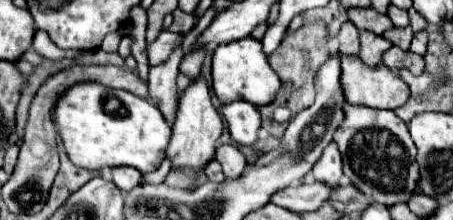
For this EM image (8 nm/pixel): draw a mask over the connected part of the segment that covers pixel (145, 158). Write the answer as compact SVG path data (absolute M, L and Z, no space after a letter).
M73 84L73 88L67 88L57 98L57 104L53 108L53 120L69 154L69 160L89 170L101 170L105 166L133 166L143 174L153 172L165 158L165 148L171 138L171 126L149 100L133 96L125 90L105 88L103 84Z

